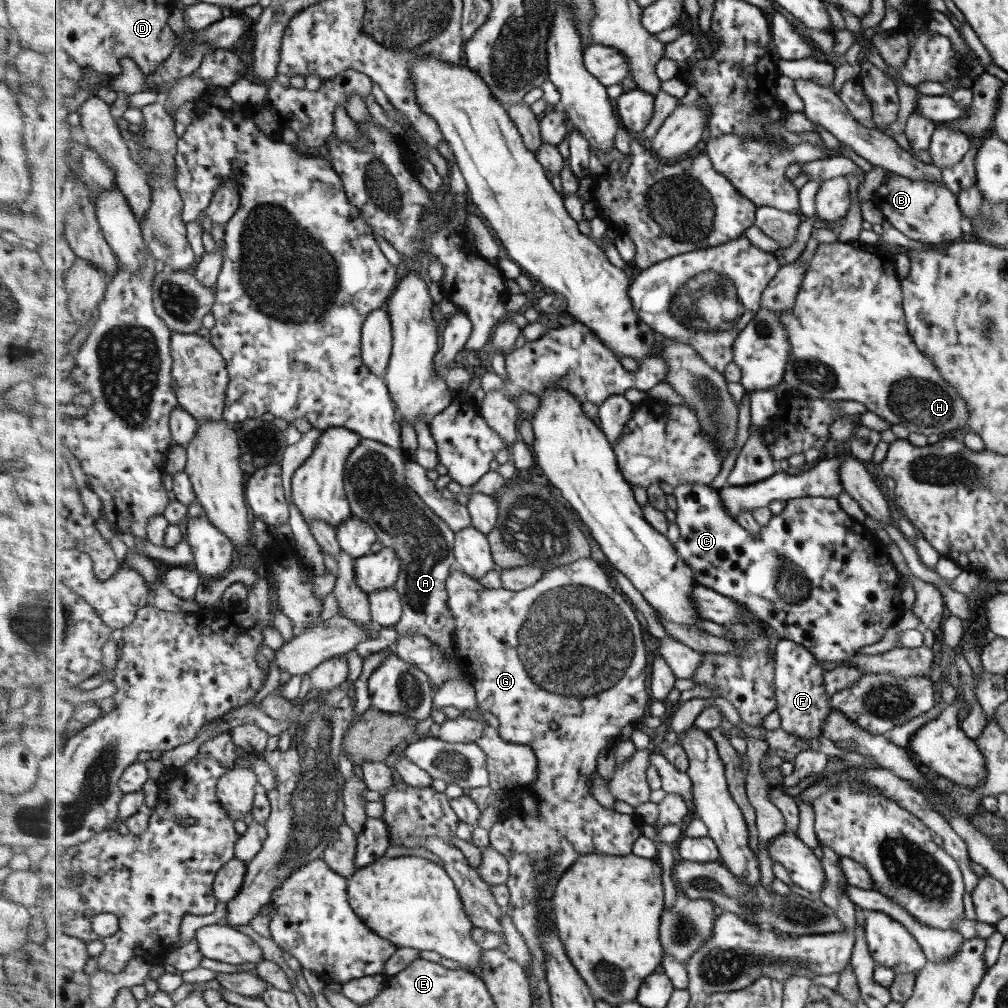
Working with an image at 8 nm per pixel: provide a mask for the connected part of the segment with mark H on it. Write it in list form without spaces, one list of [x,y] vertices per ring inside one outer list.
[[[839,241],[818,243],[810,262],[810,268],[807,270],[803,280],[801,291],[797,296],[795,309],[781,311],[781,321],[785,323],[785,329],[789,333],[789,343],[792,344],[792,358],[783,381],[793,385],[801,394],[812,396],[815,399],[831,401],[853,400],[853,402],[859,402],[859,404],[863,404],[867,408],[867,411],[873,412],[873,414],[890,423],[890,425],[899,424],[905,426],[909,433],[921,434],[927,437],[929,434],[939,436],[940,434],[953,434],[953,432],[958,432],[961,435],[962,432],[968,430],[966,427],[969,413],[967,413],[965,401],[957,395],[957,391],[953,390],[951,385],[945,383],[945,380],[939,375],[932,361],[915,347],[913,339],[911,339],[907,332],[902,309],[900,279],[897,278],[894,270],[894,256],[891,253],[880,246],[858,241],[852,244],[841,243]]]

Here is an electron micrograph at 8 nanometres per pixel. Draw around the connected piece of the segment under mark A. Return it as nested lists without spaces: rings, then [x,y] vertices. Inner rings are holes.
[[[363,439],[353,450],[345,468],[345,491],[353,515],[367,521],[375,529],[377,538],[385,547],[391,547],[401,557],[403,570],[397,579],[396,589],[403,601],[403,615],[395,624],[396,640],[386,649],[369,654],[364,660],[364,670],[356,684],[357,703],[353,708],[355,721],[372,706],[368,686],[371,673],[396,652],[398,637],[421,633],[443,648],[446,654],[456,654],[456,620],[448,605],[447,578],[457,565],[455,556],[456,531],[437,516],[422,498],[407,484],[407,461],[400,448],[391,447],[376,440]]]

